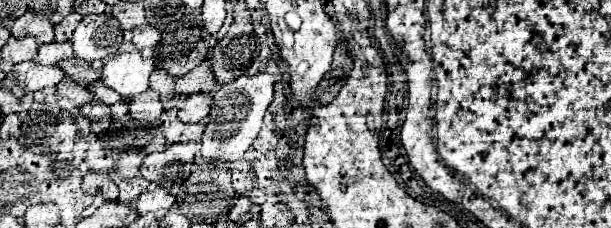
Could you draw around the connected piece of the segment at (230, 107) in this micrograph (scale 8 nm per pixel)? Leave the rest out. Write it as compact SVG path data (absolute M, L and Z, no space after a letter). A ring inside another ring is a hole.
M256 73L256 75L242 75L232 83L220 85L214 97L214 105L210 111L210 123L206 125L202 137L202 159L204 161L236 161L240 159L252 141L256 139L266 109L274 99L274 83L276 77L270 73ZM248 107L248 109L242 109ZM254 107L254 109L250 109Z

